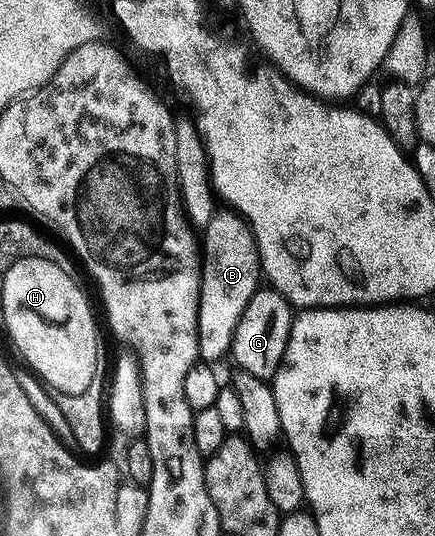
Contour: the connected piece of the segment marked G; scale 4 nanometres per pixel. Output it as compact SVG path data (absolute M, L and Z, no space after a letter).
M272 287L258 288L257 293L249 300L233 336L234 366L247 371L256 377L272 379L281 366L285 344L289 338L289 329L293 325L294 310L287 298Z

